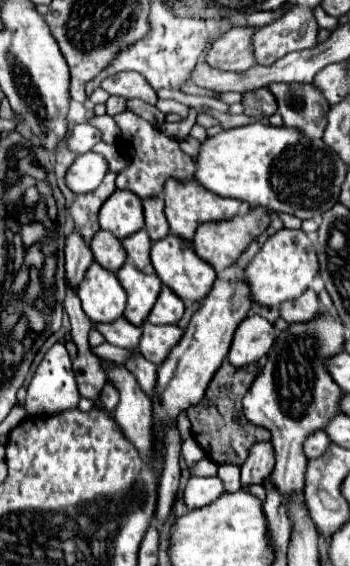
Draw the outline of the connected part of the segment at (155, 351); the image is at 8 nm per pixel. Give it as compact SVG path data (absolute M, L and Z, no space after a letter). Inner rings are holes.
M144 322L138 350L146 360L160 366L180 338L182 338L182 330L178 326L154 326Z

